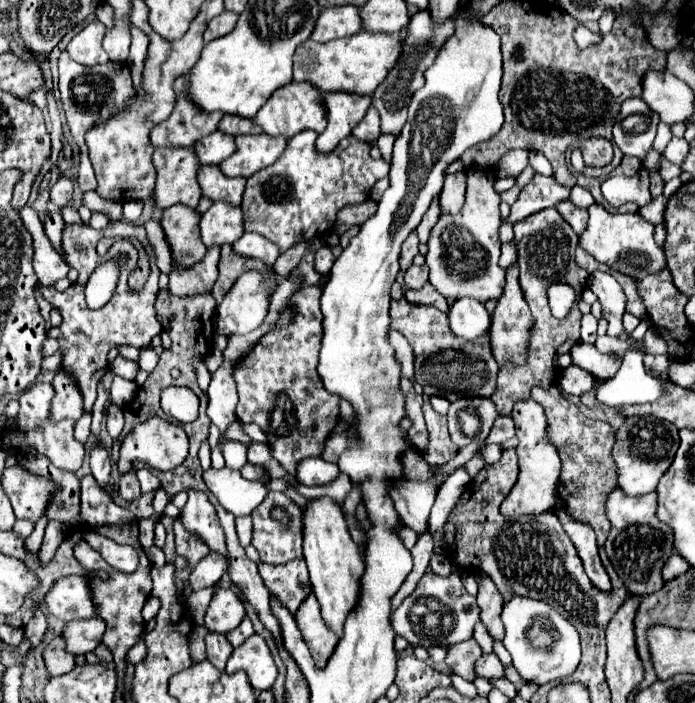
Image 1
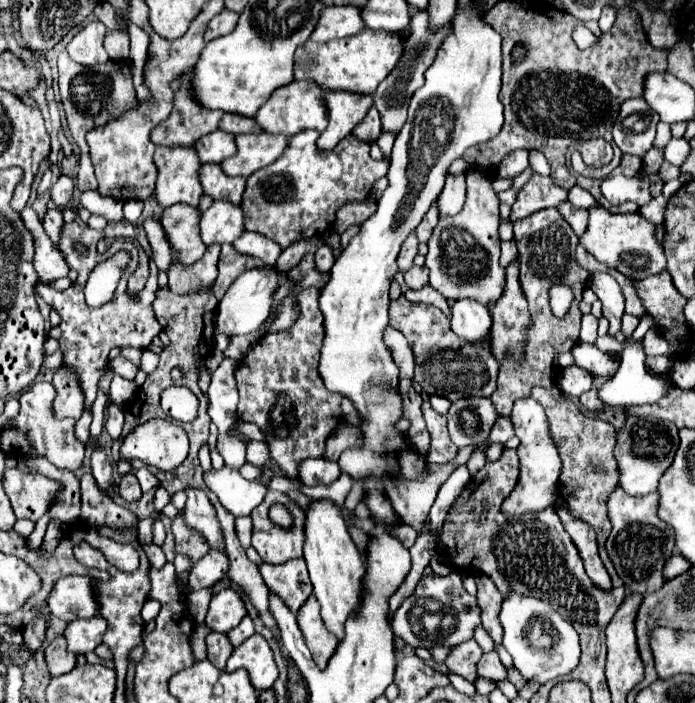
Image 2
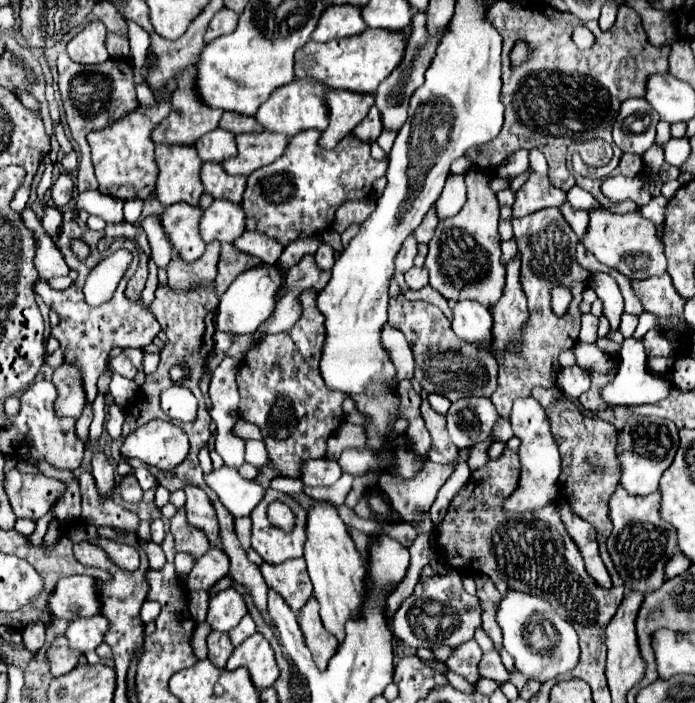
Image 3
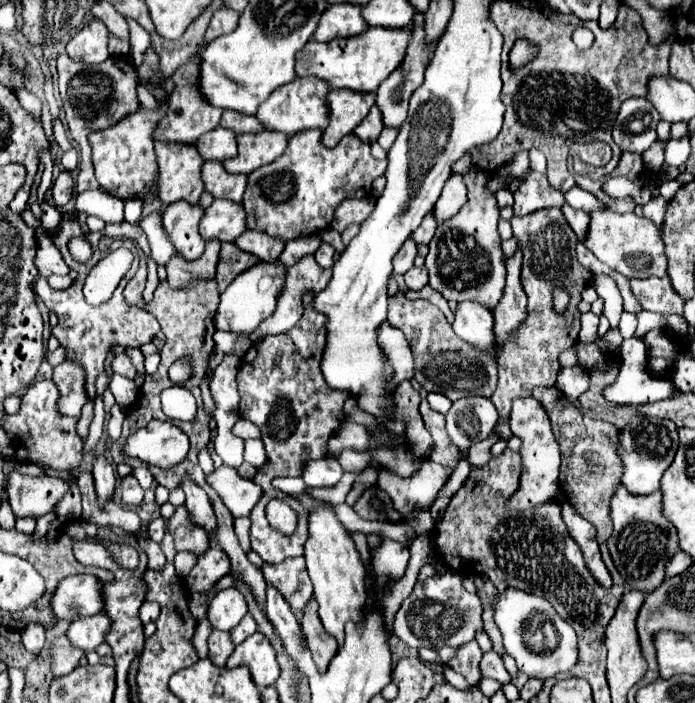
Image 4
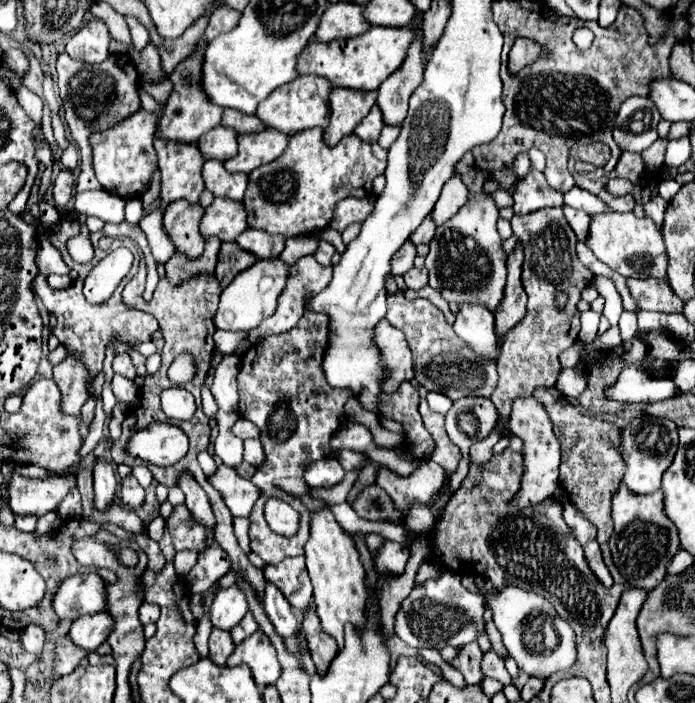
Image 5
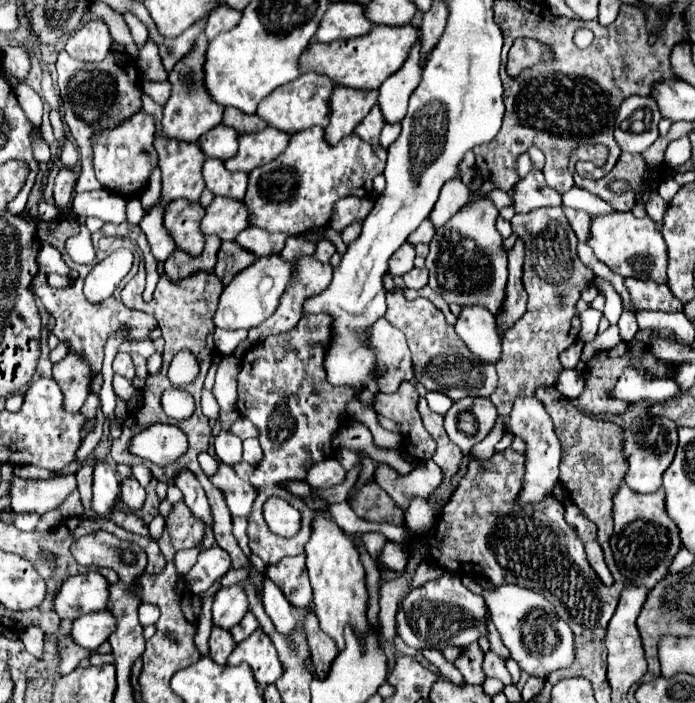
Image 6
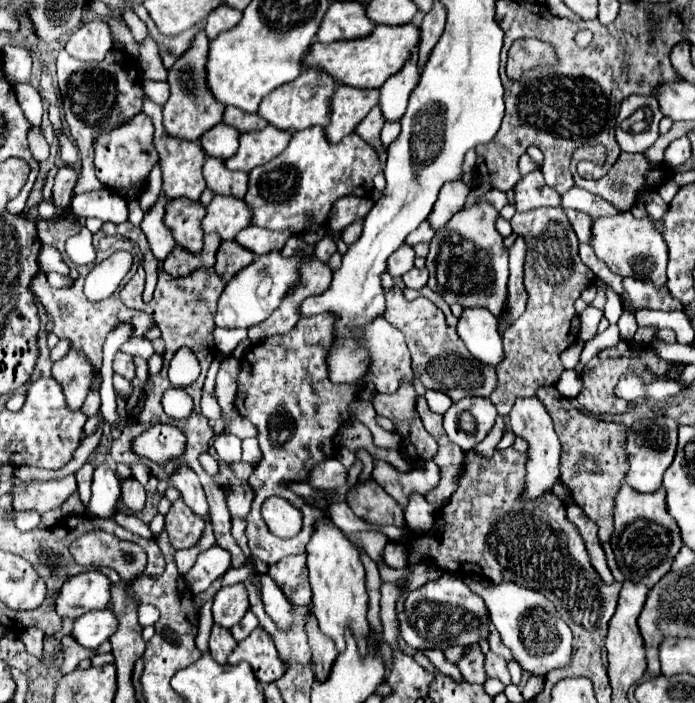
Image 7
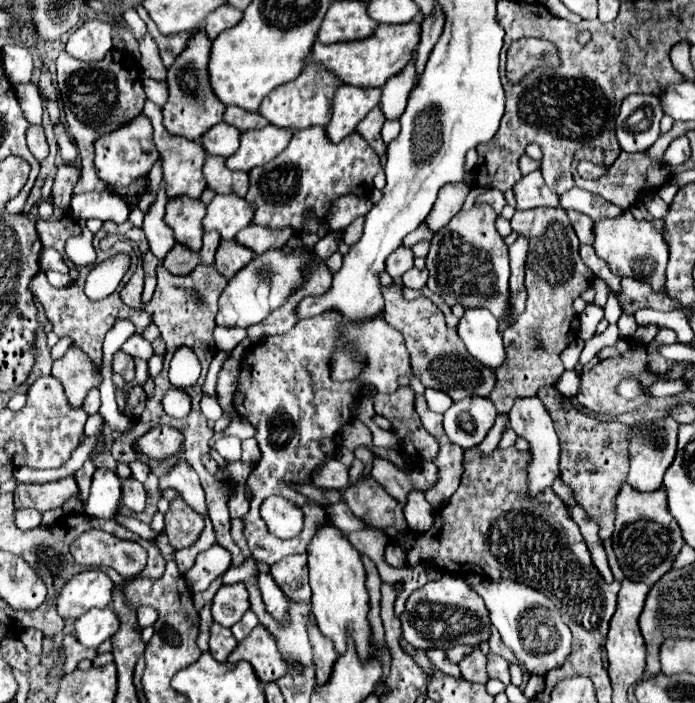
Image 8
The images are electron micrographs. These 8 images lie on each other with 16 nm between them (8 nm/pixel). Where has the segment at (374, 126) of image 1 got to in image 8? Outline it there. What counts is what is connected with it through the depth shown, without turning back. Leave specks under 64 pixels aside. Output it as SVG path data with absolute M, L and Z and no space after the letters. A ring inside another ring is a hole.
M376 106L376 108L372 108L372 110L366 114L366 118L364 118L364 120L358 124L358 128L356 128L356 132L358 132L362 138L368 140L368 144L376 150L378 156L384 156L384 154L386 154L386 144L384 144L384 140L382 140L382 136L380 136L380 130L382 130L384 120L386 120L386 116L384 116L382 108Z

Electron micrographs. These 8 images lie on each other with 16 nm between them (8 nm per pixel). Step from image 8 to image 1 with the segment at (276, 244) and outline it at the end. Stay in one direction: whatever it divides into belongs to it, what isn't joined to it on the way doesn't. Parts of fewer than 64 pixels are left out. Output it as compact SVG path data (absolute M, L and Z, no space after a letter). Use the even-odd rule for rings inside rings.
M244 232L232 244L232 248L242 256L260 258L266 266L272 266L276 262L276 258L280 256L280 248L276 248L276 244L272 244L268 238L256 234L256 232Z

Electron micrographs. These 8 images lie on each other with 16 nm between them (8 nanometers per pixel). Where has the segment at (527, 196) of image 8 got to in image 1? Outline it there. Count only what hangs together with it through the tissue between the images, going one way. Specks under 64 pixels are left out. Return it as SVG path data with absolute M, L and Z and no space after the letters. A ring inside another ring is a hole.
M534 174L530 184L526 184L518 196L518 200L512 204L512 212L508 216L508 222L524 220L526 216L540 212L550 206L558 206L562 200L568 198L568 188L556 184L552 178Z

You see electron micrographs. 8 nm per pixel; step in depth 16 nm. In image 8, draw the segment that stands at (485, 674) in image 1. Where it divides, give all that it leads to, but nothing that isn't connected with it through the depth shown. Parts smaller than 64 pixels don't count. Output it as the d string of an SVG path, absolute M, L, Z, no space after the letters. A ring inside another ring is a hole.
M488 654L488 674L490 678L498 678L500 682L504 682L506 686L510 684L510 670L508 670L508 662L502 656L496 654Z

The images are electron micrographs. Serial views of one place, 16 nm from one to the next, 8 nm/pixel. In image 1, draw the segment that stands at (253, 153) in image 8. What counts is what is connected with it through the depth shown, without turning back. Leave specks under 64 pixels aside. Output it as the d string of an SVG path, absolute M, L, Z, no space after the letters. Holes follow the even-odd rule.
M256 134L256 136L236 136L236 152L220 162L220 170L234 178L234 176L252 176L254 172L274 164L278 156L286 148L284 136L268 136L268 134Z

